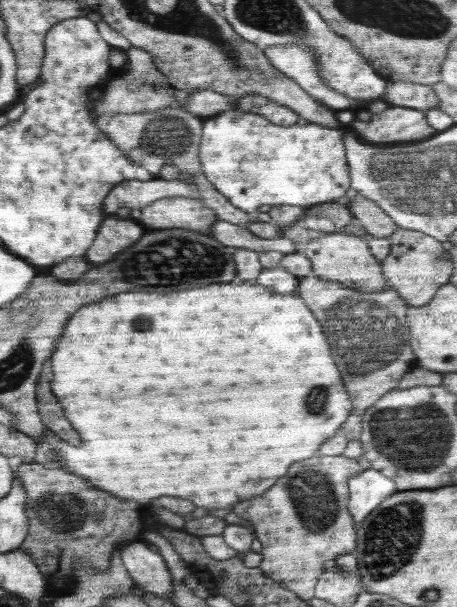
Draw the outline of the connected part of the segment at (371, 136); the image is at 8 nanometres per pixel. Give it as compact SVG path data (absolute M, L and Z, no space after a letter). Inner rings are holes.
M391 106L381 113L373 114L369 122L356 118L348 126L367 143L401 143L421 141L438 133L425 120L425 110Z

